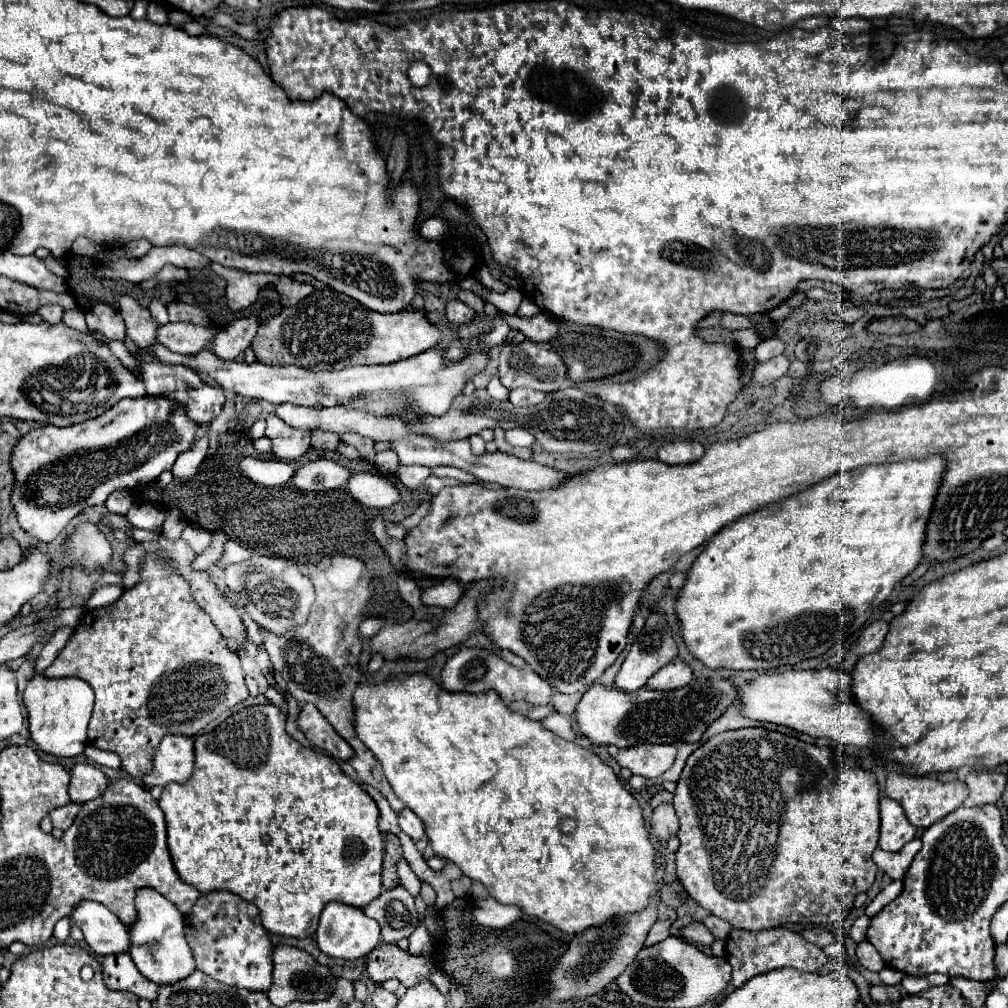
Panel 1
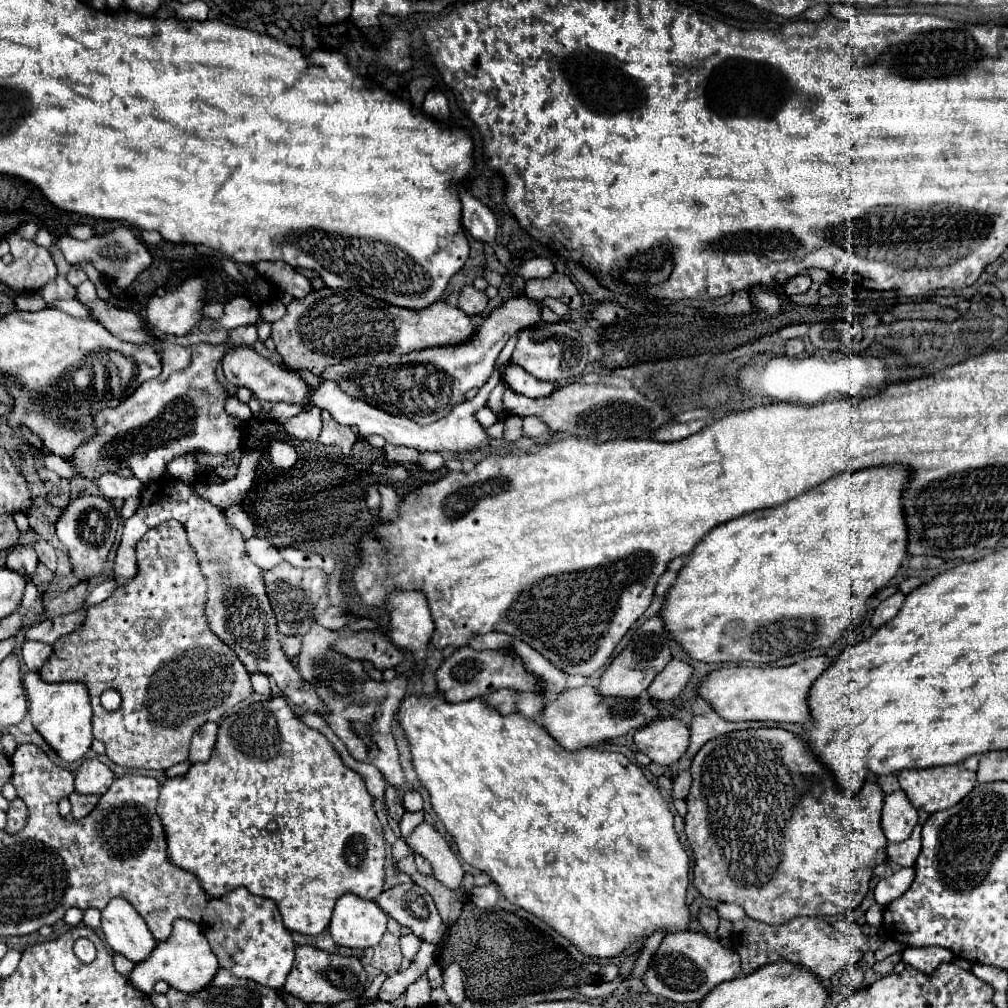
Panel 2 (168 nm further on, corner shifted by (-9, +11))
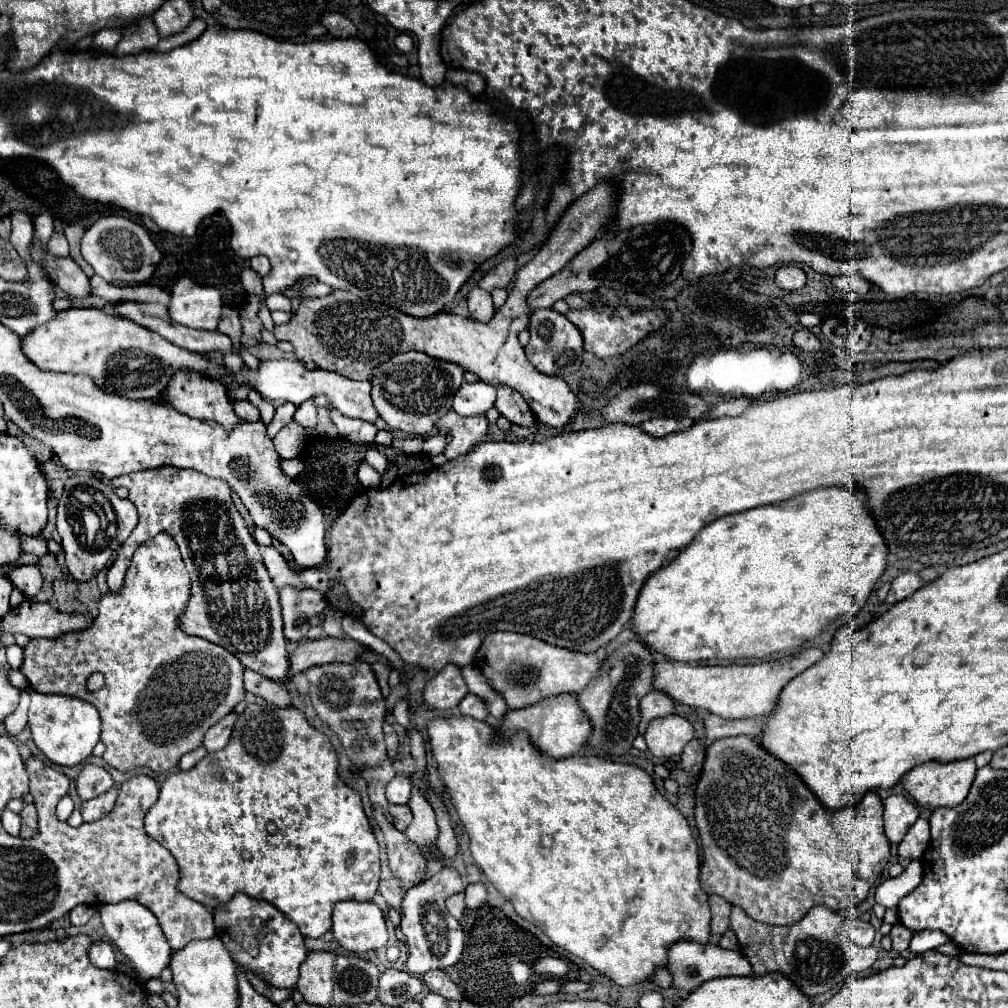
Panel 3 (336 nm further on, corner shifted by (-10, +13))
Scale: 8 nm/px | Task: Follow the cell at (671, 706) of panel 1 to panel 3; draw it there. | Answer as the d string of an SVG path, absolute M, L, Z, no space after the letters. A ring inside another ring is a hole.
M574 693L546 697L540 703L530 705L528 709L526 707L514 709L514 711L506 713L500 727L504 729L506 735L512 735L512 731L516 731L516 729L528 731L534 745L540 747L542 753L546 753L548 757L554 757L554 759L562 759L562 757L570 757L570 755L580 753L582 747L588 743L588 737L592 735L592 721L586 715L586 711L582 711L578 697Z

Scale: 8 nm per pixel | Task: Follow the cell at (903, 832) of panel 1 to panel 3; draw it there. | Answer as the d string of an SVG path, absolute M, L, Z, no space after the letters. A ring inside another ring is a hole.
M890 795L884 801L884 833L890 843L900 843L918 819L918 807L904 795Z

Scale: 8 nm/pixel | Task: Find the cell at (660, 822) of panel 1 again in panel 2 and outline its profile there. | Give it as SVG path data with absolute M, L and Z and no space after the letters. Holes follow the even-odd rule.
M683 769L683 771L679 771L679 775L673 783L673 797L685 799L689 795L689 787L691 787L691 773L689 773L689 769Z

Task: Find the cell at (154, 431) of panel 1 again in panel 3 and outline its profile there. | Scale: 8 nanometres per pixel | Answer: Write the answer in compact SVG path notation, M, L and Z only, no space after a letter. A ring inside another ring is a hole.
M178 369L168 385L166 391L162 395L160 401L166 401L166 405L172 405L176 411L186 413L188 417L194 419L202 419L202 421L216 421L218 425L222 425L226 431L232 431L238 423L242 423L244 419L240 419L234 409L232 409L232 401L228 399L226 387L220 381L212 381L210 375L200 373L200 371L192 371L192 369Z

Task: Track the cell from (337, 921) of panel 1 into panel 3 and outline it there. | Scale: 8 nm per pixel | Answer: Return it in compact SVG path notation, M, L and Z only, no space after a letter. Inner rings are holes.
M336 903L332 933L344 949L354 953L380 949L388 941L386 919L376 903Z

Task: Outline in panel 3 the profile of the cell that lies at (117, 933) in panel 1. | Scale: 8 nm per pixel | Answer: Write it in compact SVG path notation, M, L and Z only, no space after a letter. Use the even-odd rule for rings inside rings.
M120 901L120 903L112 903L112 905L102 905L102 907L98 907L98 911L102 917L106 935L132 961L134 977L138 981L146 983L148 979L158 977L164 967L168 967L172 949L156 921L156 917L144 905L140 905L138 901Z

